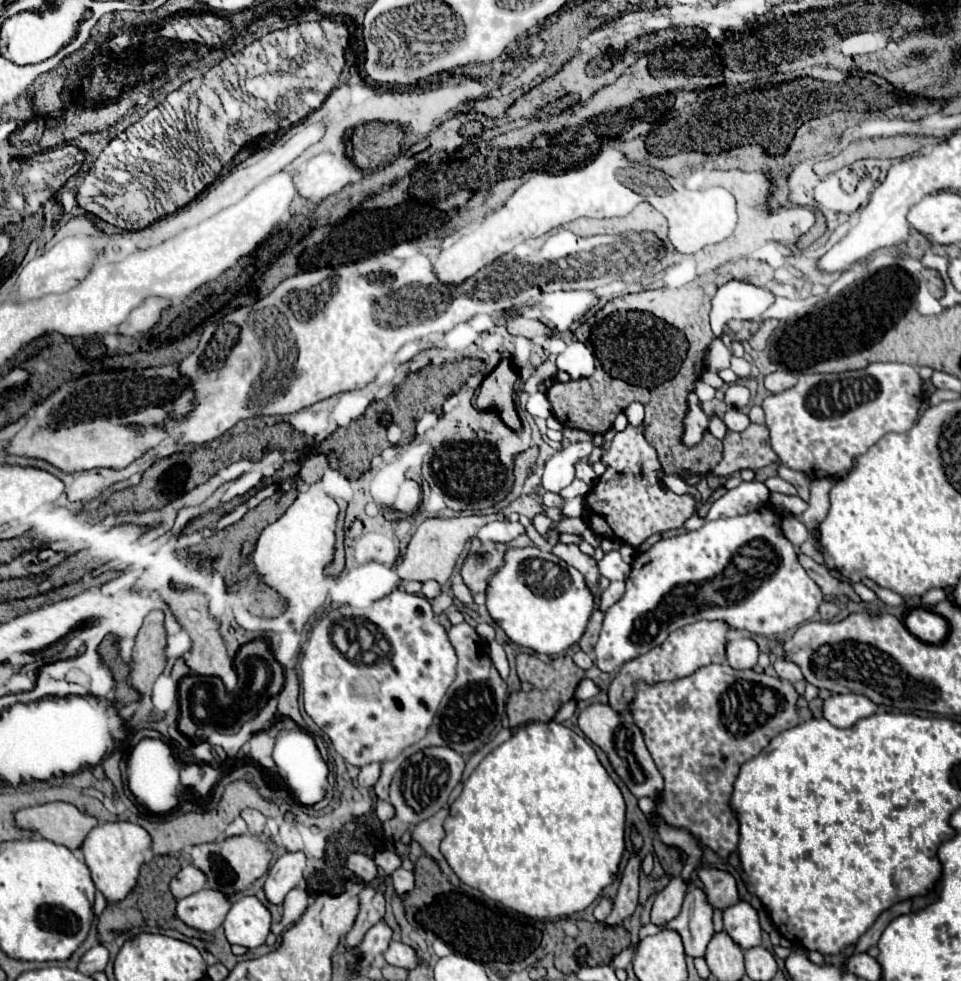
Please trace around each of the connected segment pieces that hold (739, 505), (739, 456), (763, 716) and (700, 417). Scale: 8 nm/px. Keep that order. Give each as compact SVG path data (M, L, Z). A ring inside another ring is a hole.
M754 479L754 481L742 481L736 489L726 491L726 495L722 495L718 501L712 503L710 511L700 517L700 515L692 515L686 519L684 529L694 531L700 529L704 523L720 519L720 517L734 517L734 515L742 515L742 513L750 513L754 509L760 509L766 503L766 497L770 497L768 487Z
M750 423L746 431L728 431L722 443L724 457L708 475L728 477L742 469L760 469L778 461L778 455L770 447L768 429L764 425Z
M718 663L706 665L676 683L658 683L652 687L638 683L638 691L632 701L632 717L644 733L646 747L664 777L664 791L656 801L654 817L660 817L670 827L686 829L700 847L710 847L718 857L728 861L738 845L738 819L728 807L728 801L740 765L756 757L772 737L782 733L782 729L798 725L798 699L800 695L794 683L782 677L756 673L754 669L738 673L730 665Z
M690 405L686 413L686 445L696 445L702 439L702 433L708 429L708 415L700 405Z

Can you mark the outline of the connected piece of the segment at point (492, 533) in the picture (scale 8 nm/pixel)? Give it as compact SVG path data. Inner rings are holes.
M492 521L488 525L484 525L478 531L478 539L480 541L496 541L496 543L508 543L512 539L516 539L518 535L526 533L526 529L522 527L522 523L510 523L510 521Z

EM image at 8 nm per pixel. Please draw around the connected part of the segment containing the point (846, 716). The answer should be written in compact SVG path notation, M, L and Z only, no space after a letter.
M856 693L846 695L832 695L828 701L824 701L824 717L838 727L850 727L862 717L870 717L878 711L878 705Z

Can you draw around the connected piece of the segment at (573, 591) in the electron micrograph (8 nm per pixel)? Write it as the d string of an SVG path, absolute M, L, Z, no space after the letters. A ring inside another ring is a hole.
M512 547L504 553L504 565L486 583L486 609L512 643L536 653L558 655L582 637L594 611L594 597L586 589L582 573L550 551L538 547ZM524 571L538 571L542 589L538 585L534 591L528 585Z

